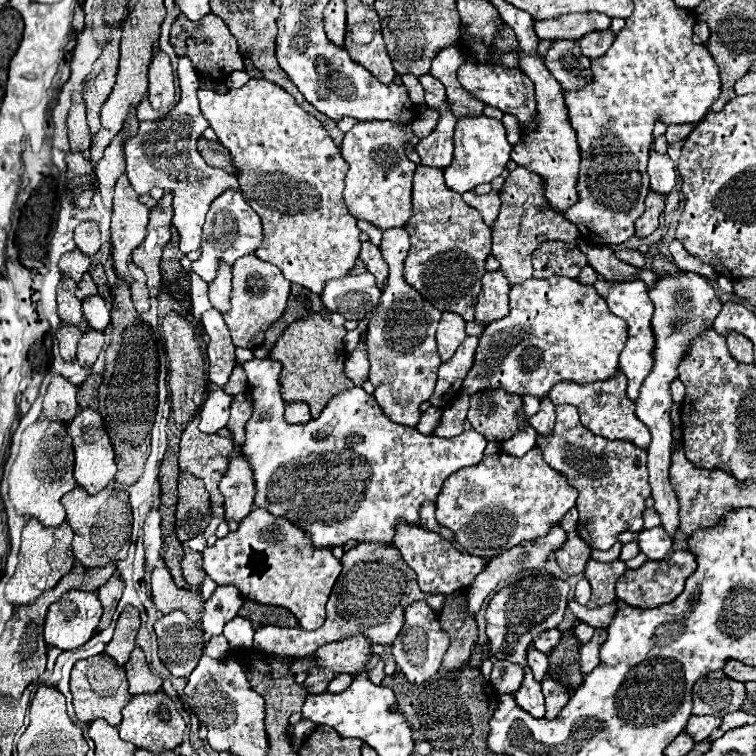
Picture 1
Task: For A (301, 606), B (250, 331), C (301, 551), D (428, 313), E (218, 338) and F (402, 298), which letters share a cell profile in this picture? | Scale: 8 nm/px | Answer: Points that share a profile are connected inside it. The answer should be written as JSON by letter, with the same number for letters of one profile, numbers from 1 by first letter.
{"A":1,"B":2,"C":1,"D":3,"E":4,"F":3}

